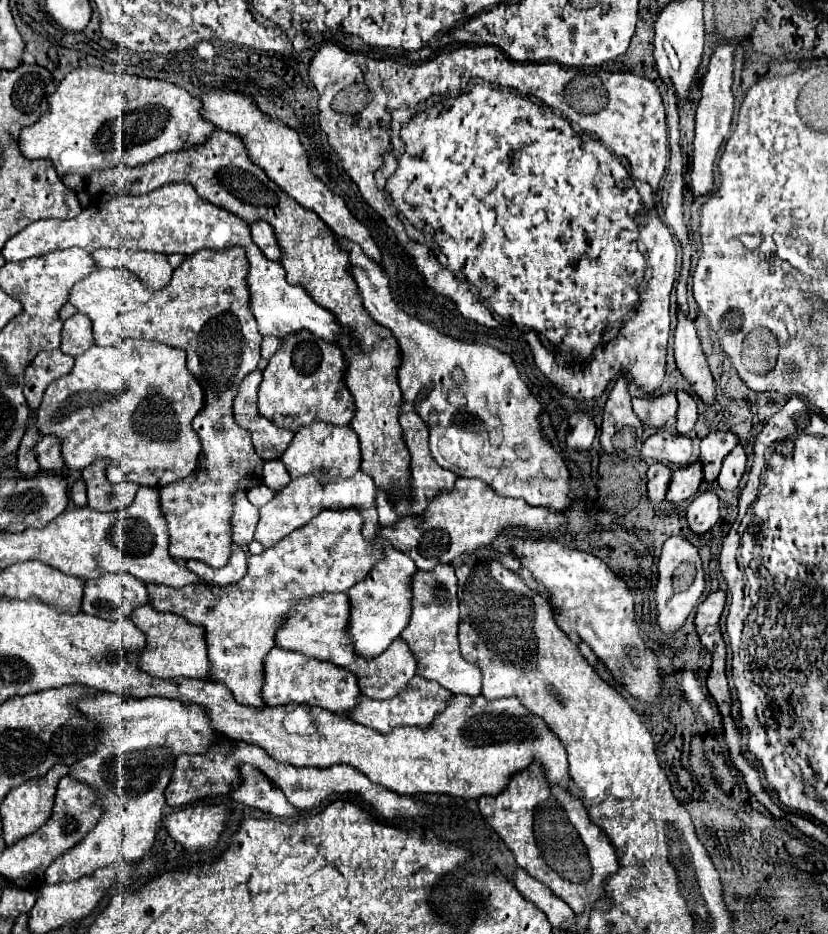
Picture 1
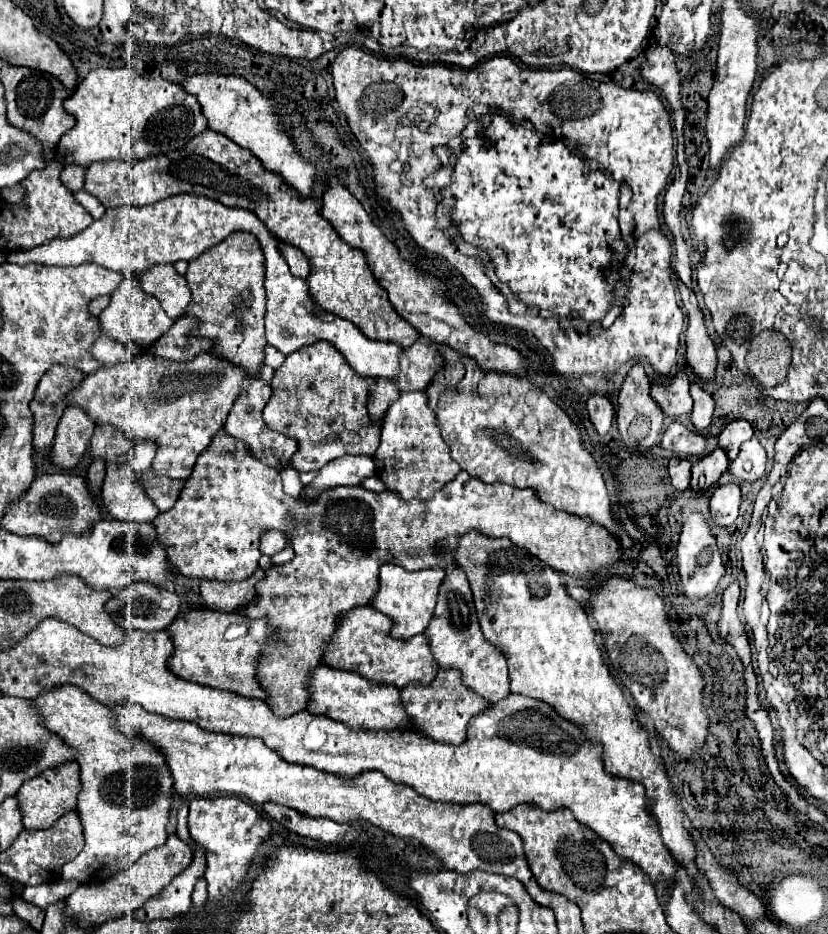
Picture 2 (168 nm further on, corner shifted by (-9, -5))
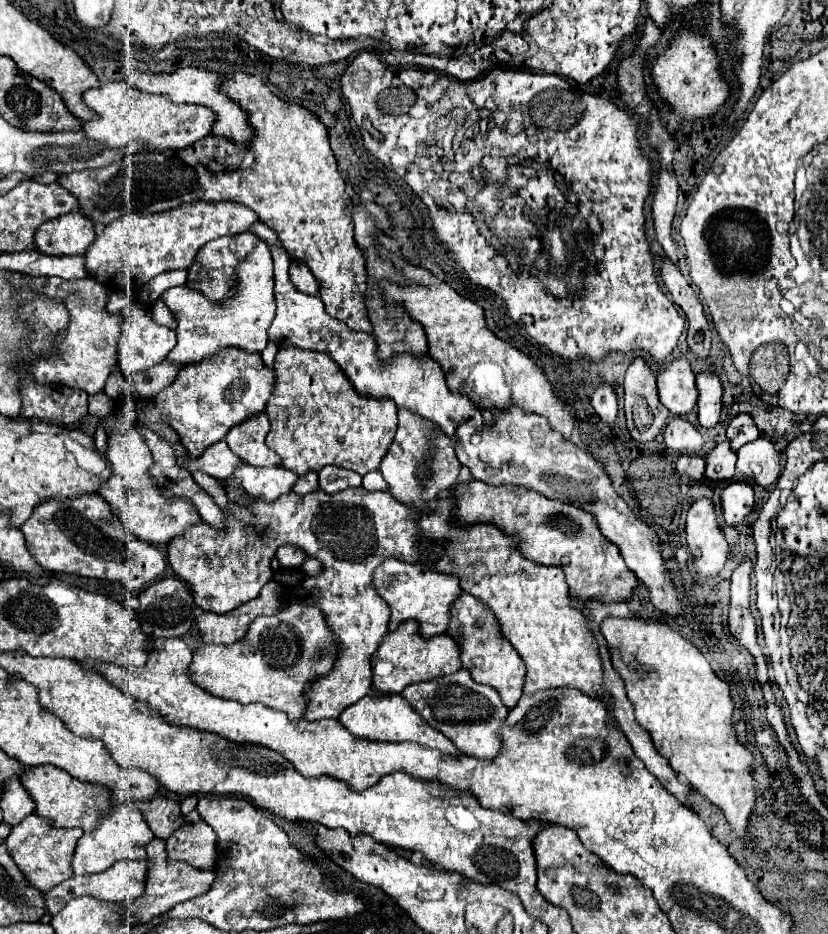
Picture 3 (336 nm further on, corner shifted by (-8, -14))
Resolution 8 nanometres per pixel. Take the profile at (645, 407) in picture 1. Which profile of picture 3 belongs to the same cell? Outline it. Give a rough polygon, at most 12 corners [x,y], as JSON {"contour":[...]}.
{"contour":[[686,358],[658,374],[658,400],[674,416],[696,406]]}

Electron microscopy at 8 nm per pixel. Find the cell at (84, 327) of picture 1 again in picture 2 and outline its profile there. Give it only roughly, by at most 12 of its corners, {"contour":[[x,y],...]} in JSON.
{"contour":[[107,335],[91,353],[99,363],[129,363],[131,355]]}

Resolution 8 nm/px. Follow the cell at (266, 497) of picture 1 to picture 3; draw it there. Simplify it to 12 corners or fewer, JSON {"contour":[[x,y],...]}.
{"contour":[[308,472],[292,486],[294,494],[310,494],[318,488],[318,474]]}

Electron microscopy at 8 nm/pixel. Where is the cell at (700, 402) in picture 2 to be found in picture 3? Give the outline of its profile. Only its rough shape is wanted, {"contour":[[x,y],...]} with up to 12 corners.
{"contour":[[698,374],[698,422],[714,428],[722,410],[716,374]]}

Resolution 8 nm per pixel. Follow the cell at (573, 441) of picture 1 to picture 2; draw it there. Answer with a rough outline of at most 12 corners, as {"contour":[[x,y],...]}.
{"contour":[[591,395],[587,411],[597,433],[611,429],[615,407],[605,395]]}

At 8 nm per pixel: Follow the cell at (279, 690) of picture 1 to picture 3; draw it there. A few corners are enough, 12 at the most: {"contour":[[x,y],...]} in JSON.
{"contour":[[400,694],[364,696],[338,722],[356,738],[458,754]]}

